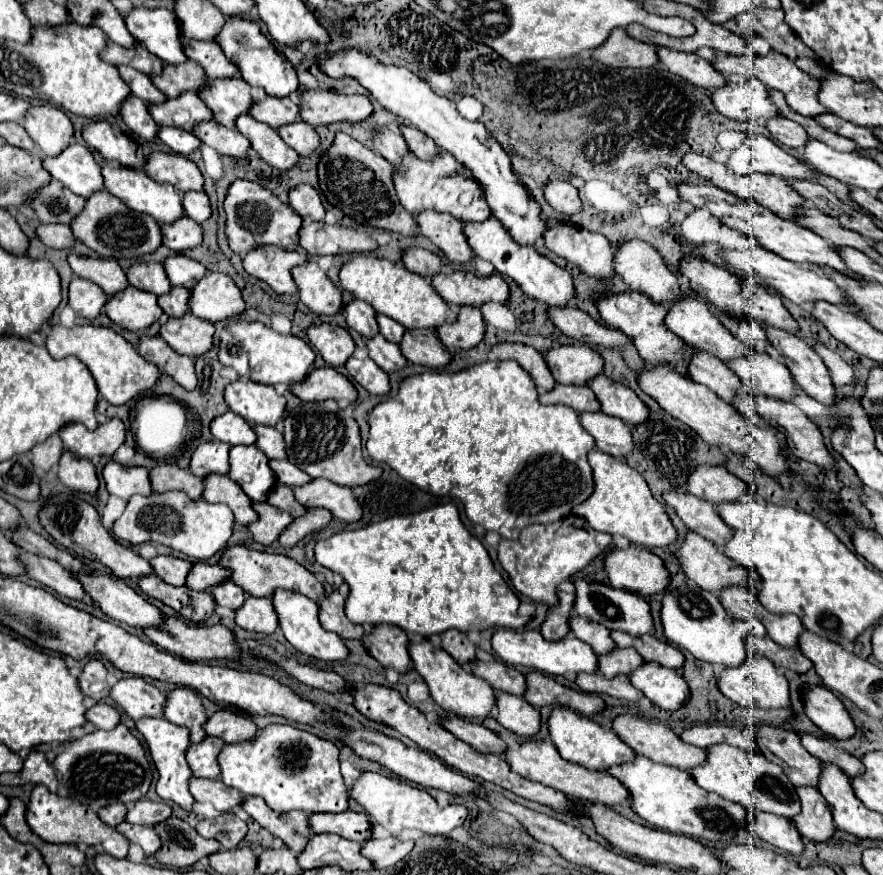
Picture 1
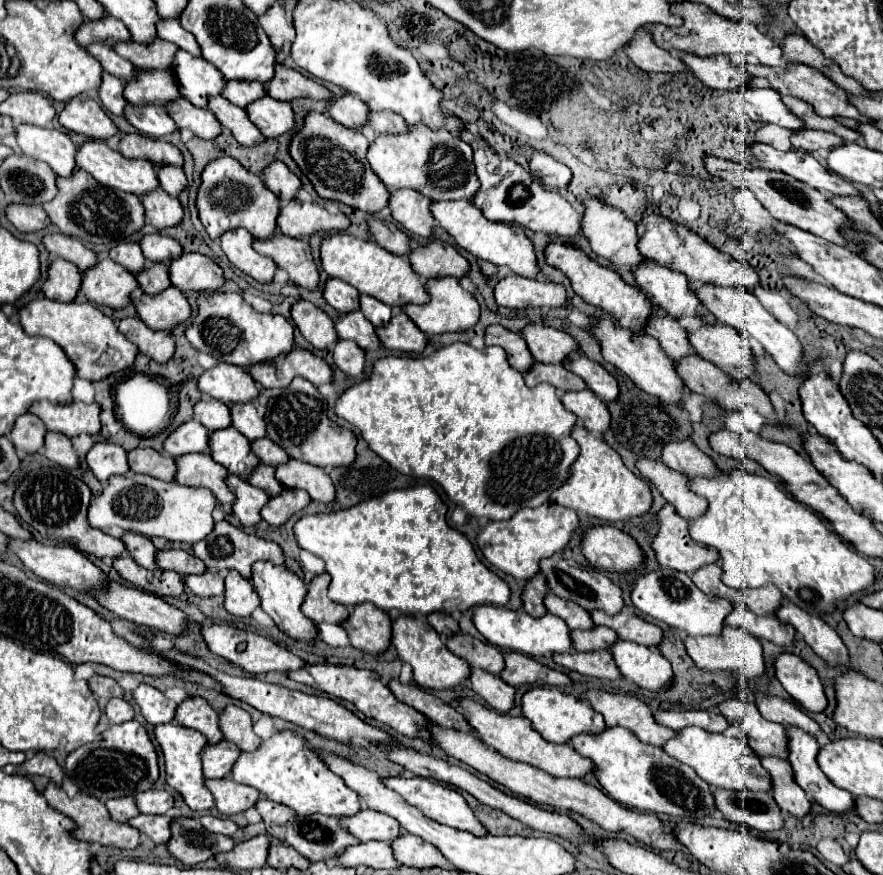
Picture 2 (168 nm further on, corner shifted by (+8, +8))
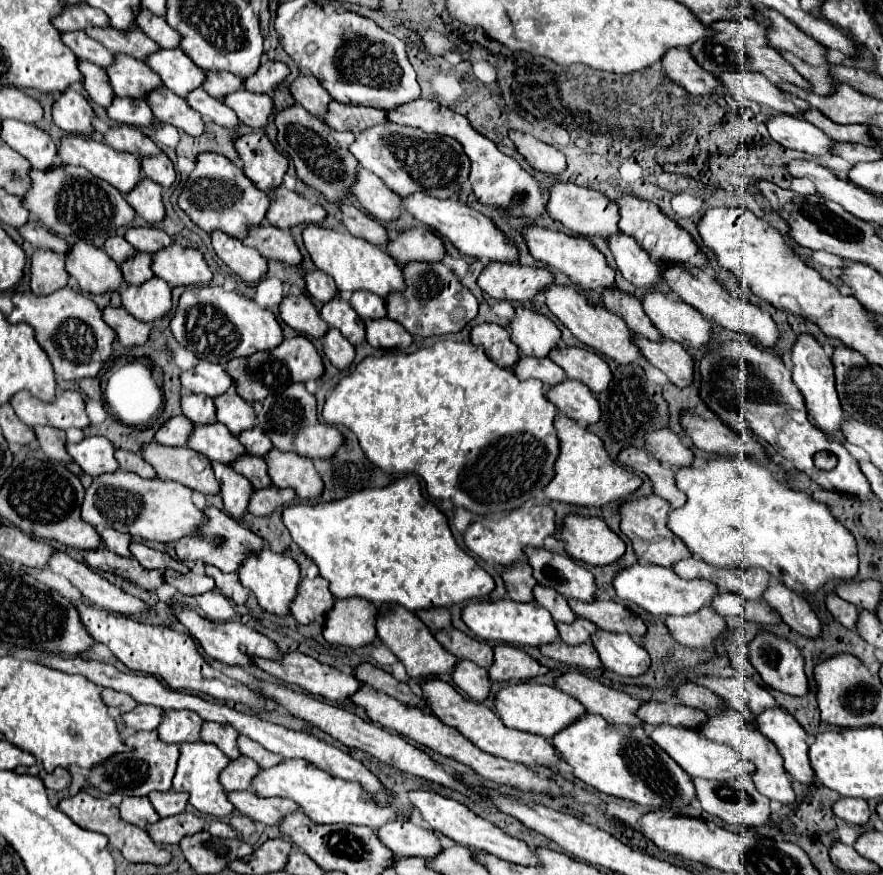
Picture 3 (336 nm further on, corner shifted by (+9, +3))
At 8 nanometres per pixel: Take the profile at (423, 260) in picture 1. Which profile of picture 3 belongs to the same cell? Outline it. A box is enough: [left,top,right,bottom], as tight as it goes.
[341,203,387,247]

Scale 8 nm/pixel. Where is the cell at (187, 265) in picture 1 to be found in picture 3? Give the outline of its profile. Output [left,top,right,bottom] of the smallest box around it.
[125,227,171,253]

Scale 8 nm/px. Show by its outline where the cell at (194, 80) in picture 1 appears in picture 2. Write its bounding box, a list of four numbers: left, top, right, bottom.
[114,38,178,70]

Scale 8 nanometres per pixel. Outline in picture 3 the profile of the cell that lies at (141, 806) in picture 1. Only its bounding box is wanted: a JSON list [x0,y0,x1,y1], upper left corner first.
[149,791,189,817]

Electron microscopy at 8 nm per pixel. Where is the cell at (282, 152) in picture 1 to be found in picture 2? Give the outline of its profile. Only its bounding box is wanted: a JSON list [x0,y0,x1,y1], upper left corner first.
[208,96,266,146]

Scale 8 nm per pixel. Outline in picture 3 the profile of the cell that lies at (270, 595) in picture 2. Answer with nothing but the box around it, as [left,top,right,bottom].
[237,547,301,615]

